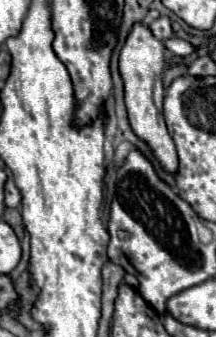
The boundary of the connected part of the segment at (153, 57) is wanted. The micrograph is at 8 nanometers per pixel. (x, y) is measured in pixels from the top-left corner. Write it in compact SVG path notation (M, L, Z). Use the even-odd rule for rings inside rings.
M136 24L120 52L120 74L124 80L124 98L126 98L130 128L140 140L144 140L150 146L152 156L160 162L160 166L172 176L176 176L178 174L178 154L176 154L174 140L170 138L166 130L164 114L162 114L162 96L164 96L162 74L166 68L164 52L166 52L164 42L156 40L146 26Z

